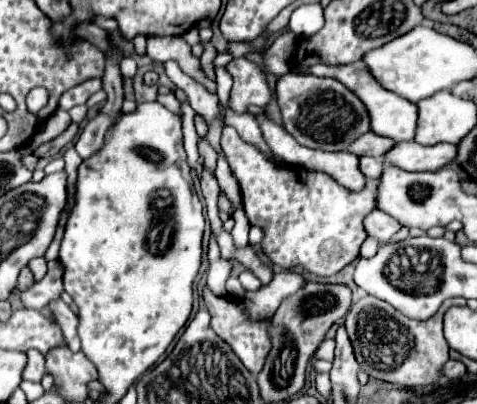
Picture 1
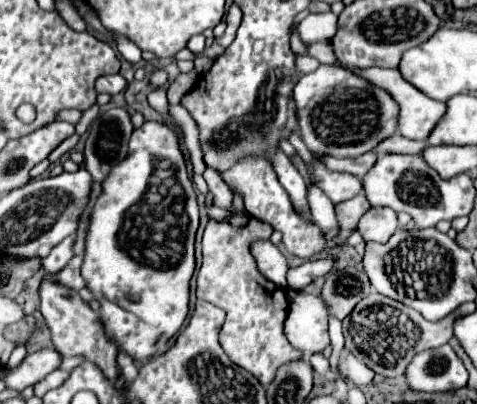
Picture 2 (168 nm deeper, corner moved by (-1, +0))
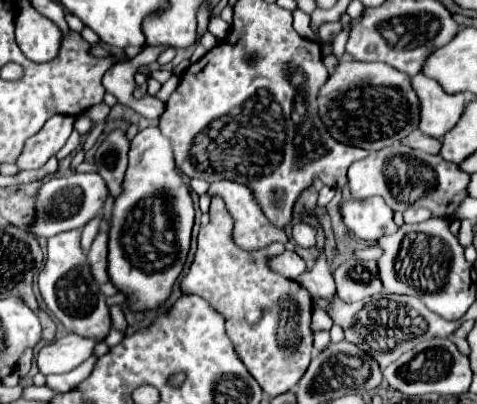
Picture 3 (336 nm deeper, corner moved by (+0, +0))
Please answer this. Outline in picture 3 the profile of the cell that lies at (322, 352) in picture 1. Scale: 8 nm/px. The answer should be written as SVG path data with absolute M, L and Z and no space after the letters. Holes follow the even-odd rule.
M313 302L313 310L311 310L311 332L331 330L331 326L333 326L333 320L329 318L329 314Z

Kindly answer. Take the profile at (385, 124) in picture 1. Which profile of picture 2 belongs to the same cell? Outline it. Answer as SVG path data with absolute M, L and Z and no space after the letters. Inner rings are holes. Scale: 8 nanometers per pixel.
M368 68L368 70L356 70L358 74L362 74L366 80L370 80L372 84L386 88L394 100L400 104L400 134L412 140L426 140L430 136L430 130L434 130L434 126L438 124L438 118L442 118L442 114L446 114L446 102L438 102L432 98L426 98L426 94L422 94L416 86L410 86L410 82L406 82L402 78L402 74L398 74L398 70L388 70L388 68Z

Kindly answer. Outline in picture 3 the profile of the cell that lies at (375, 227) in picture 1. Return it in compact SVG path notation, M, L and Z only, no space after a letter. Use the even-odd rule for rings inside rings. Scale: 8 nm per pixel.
M381 196L341 202L341 214L345 226L361 240L379 240L381 236L395 234L397 224L393 222L393 210L383 202Z

